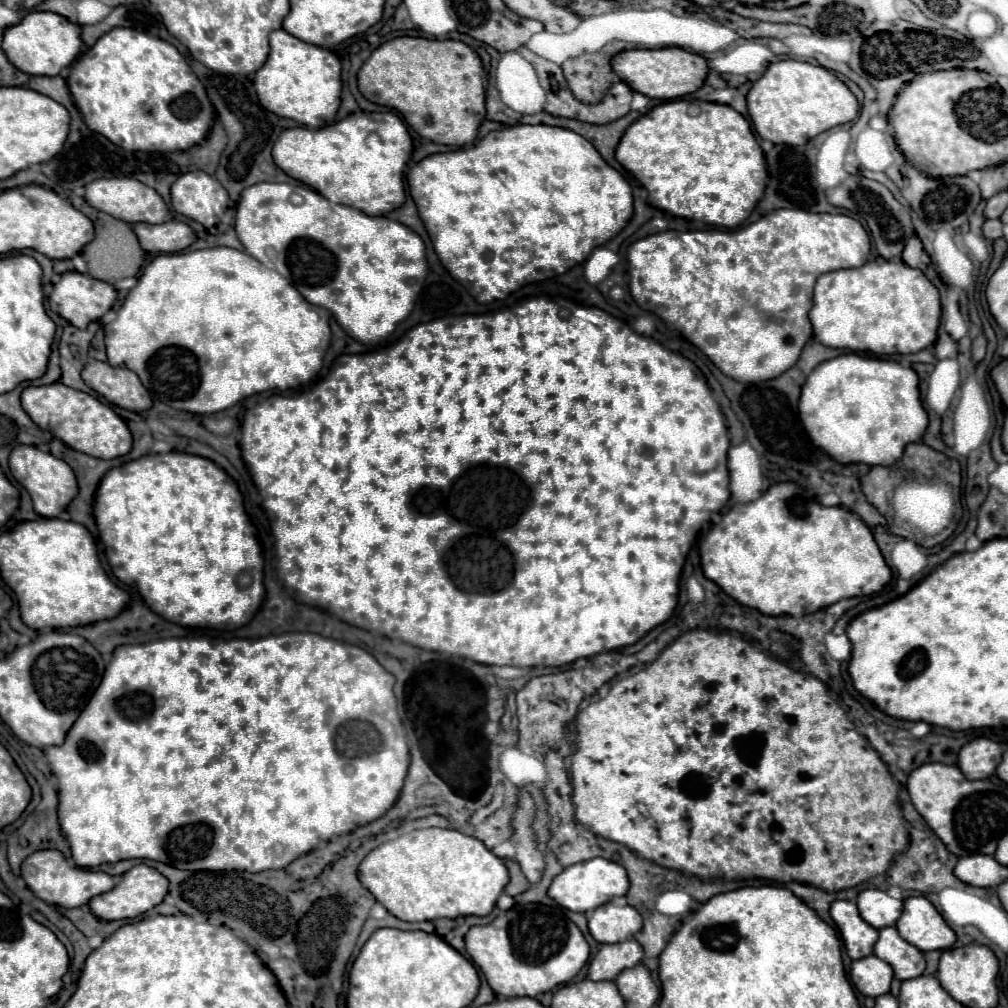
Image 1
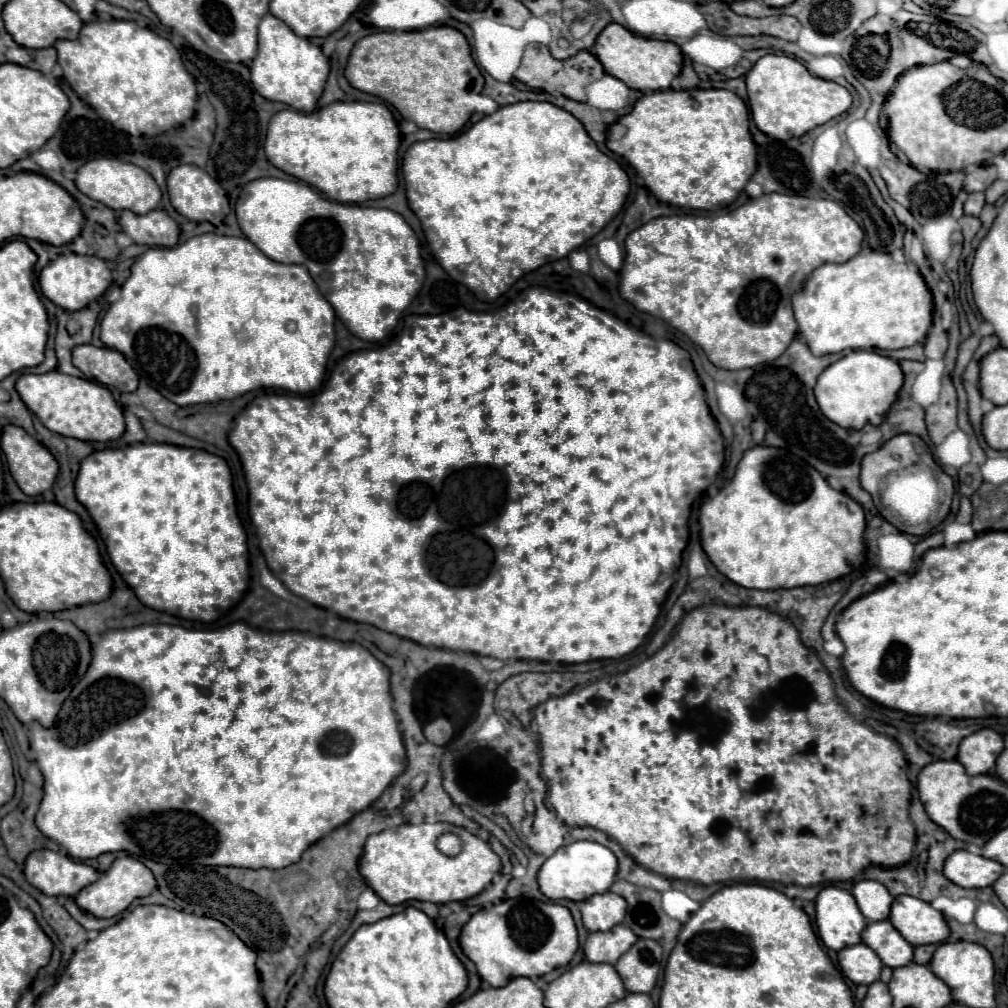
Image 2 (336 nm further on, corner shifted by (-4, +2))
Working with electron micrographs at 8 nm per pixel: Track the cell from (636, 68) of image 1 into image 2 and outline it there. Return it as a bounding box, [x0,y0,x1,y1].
[593,22,683,92]

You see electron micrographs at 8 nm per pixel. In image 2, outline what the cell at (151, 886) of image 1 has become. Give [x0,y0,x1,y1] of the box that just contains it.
[75,855,157,918]

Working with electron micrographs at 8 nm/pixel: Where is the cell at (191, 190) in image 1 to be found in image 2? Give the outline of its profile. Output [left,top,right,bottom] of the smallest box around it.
[167,164,229,224]

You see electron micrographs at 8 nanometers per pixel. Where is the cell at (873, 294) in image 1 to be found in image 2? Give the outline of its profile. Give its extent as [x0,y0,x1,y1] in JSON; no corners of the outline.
[791,250,933,356]

